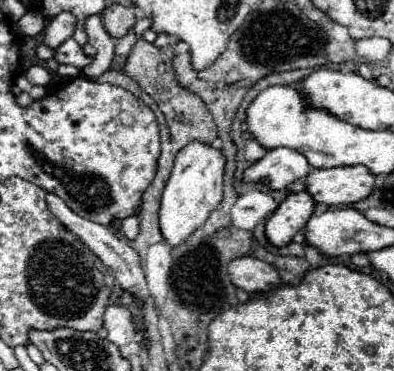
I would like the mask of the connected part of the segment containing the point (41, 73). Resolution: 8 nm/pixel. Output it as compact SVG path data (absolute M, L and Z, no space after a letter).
M32 65L32 67L26 71L26 79L28 79L32 85L48 85L48 83L50 83L50 71L48 71L44 65Z

